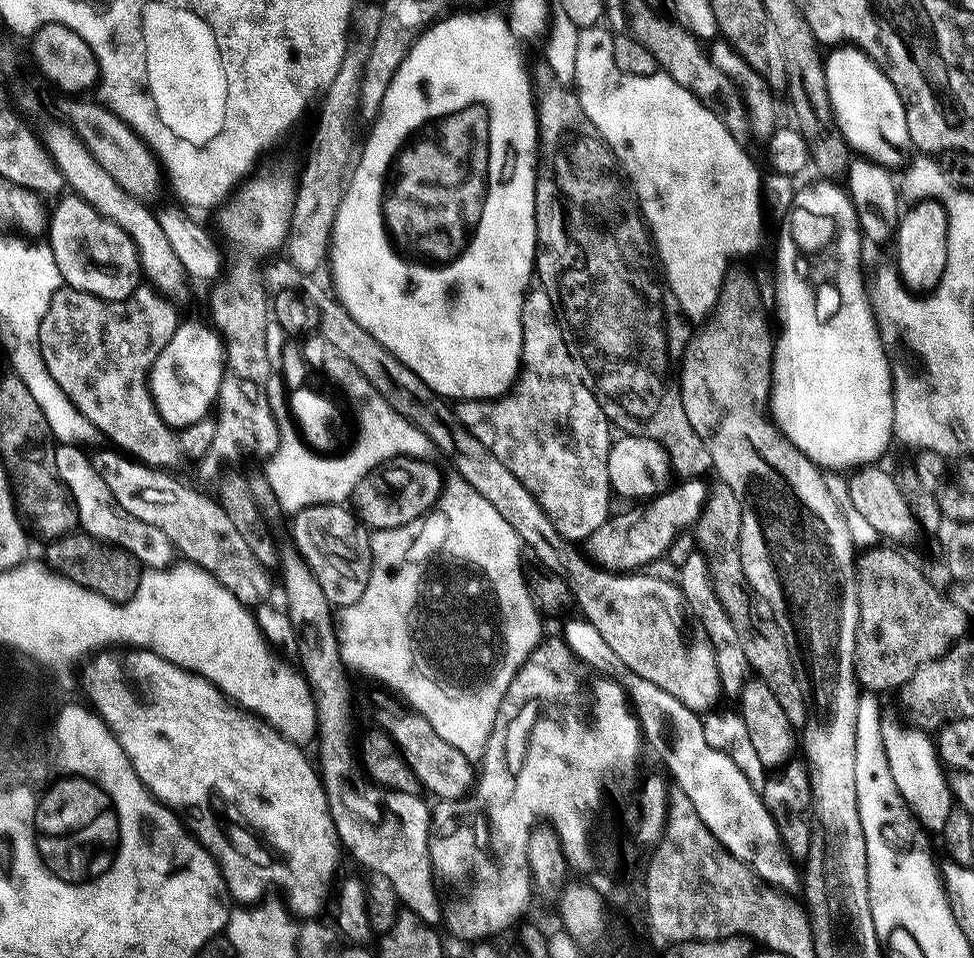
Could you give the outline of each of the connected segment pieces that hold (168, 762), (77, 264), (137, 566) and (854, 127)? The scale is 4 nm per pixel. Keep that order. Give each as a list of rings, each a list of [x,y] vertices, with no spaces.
[[[134,654],[134,656],[100,656],[100,660],[96,660],[96,664],[92,664],[92,668],[88,668],[88,685],[82,689],[82,692],[84,696],[88,696],[89,701],[87,700],[87,703],[94,709],[96,715],[107,723],[108,729],[112,731],[116,741],[122,745],[133,773],[136,773],[143,784],[148,787],[149,792],[161,804],[173,810],[179,810],[181,813],[189,812],[192,815],[192,824],[190,820],[191,831],[215,857],[233,901],[259,901],[261,899],[260,887],[263,884],[278,884],[288,890],[293,904],[291,904],[291,907],[298,916],[301,915],[299,917],[316,918],[321,915],[320,911],[324,908],[324,899],[327,898],[328,890],[332,886],[332,874],[340,862],[342,843],[332,821],[330,806],[324,793],[324,784],[320,781],[317,765],[313,761],[312,764],[308,761],[308,756],[304,753],[307,751],[301,745],[291,744],[284,735],[270,727],[266,721],[233,704],[209,680],[202,679],[195,672],[187,672],[184,668],[177,667],[176,664],[164,664],[164,658],[156,660],[156,657],[140,654]]]
[[[75,194],[65,195],[57,199],[55,204],[56,209],[53,212],[51,209],[46,224],[46,243],[52,248],[54,262],[67,287],[77,288],[79,292],[88,292],[103,300],[125,300],[135,288],[141,287],[142,269],[136,243],[114,221],[106,219],[97,208]]]
[[[73,530],[67,536],[58,536],[47,541],[43,559],[57,576],[65,576],[70,582],[102,594],[113,604],[125,604],[138,590],[142,565],[122,548],[97,540],[83,530]]]
[[[836,46],[831,49],[828,60],[823,61],[826,74],[826,86],[830,94],[832,109],[836,115],[836,124],[847,140],[849,147],[862,148],[869,159],[885,166],[900,164],[904,160],[904,151],[909,151],[908,127],[906,126],[906,110],[898,90],[890,82],[890,78],[864,52],[855,46]]]

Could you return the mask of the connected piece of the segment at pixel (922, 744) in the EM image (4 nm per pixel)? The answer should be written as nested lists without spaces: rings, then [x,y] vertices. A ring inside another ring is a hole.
[[[894,714],[883,716],[880,728],[878,727],[878,736],[883,742],[895,785],[914,816],[920,812],[940,812],[942,808],[954,807],[952,791],[933,739],[931,742],[924,733],[902,727],[899,718]]]

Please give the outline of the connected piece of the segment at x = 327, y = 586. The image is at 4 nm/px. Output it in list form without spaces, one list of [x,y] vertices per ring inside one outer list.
[[[312,504],[291,517],[292,540],[300,551],[299,559],[318,578],[318,586],[322,586],[322,594],[326,594],[329,604],[341,609],[349,608],[351,604],[358,602],[358,598],[362,598],[372,569],[369,529],[361,523],[355,511],[348,509],[347,512],[346,509],[348,508],[344,504]]]

